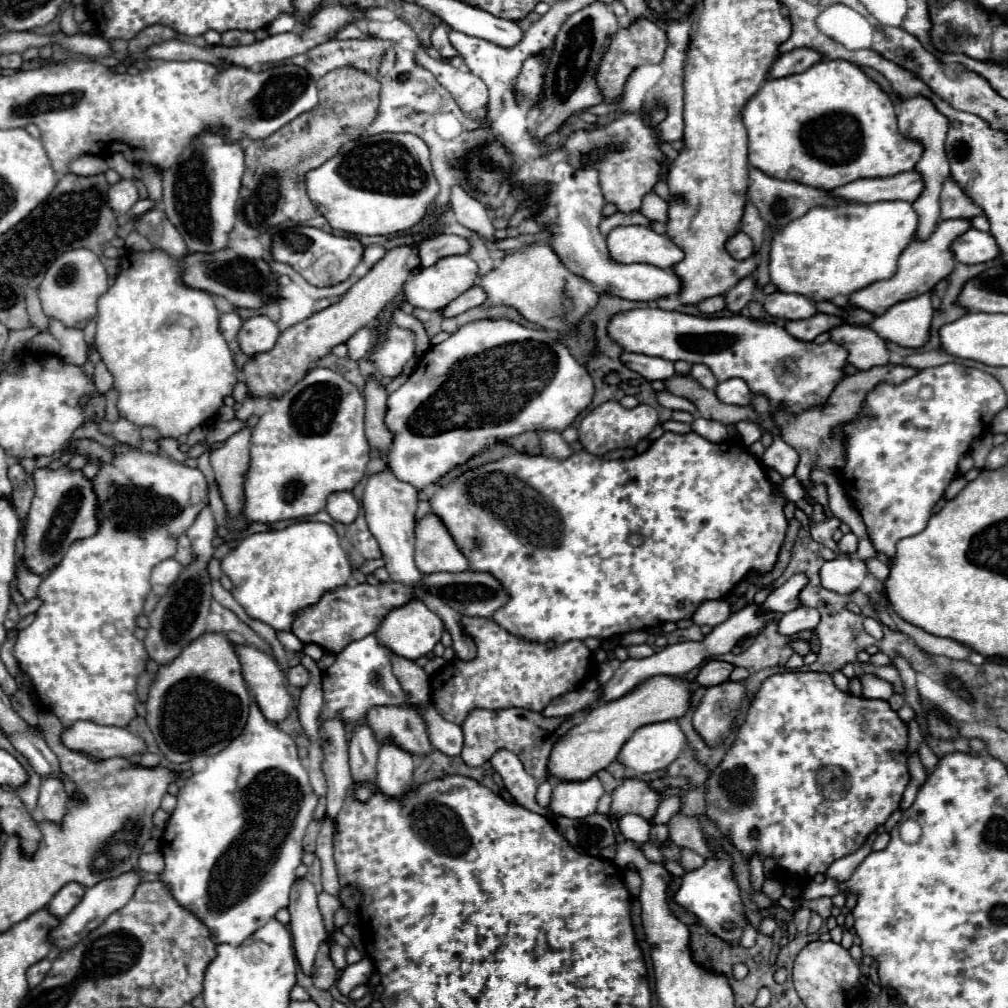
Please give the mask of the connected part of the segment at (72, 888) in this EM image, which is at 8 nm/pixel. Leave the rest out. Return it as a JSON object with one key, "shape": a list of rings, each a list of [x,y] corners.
{"shape":[[[67,883],[53,899],[51,903],[47,905],[47,909],[57,915],[57,917],[65,917],[69,915],[69,911],[73,911],[73,907],[81,901],[85,893],[85,887],[79,885],[79,883]]]}

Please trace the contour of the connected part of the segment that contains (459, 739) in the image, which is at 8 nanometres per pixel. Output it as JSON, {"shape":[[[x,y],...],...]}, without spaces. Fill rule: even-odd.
{"shape":[[[429,703],[423,711],[423,719],[427,725],[427,733],[431,739],[431,745],[445,753],[445,755],[461,755],[461,747],[465,743],[465,737],[461,735],[461,727],[455,723],[445,721],[435,707]]]}

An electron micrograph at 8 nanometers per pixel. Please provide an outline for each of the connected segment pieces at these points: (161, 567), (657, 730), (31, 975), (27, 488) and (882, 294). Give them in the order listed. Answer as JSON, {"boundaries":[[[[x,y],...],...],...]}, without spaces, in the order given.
{"boundaries":[[[[175,559],[161,561],[151,573],[151,593],[159,597],[165,595],[165,591],[171,587],[171,583],[177,579],[179,573],[181,573],[181,565]]],[[[663,721],[639,727],[623,745],[619,761],[637,775],[655,773],[673,763],[685,749],[685,733],[677,721]]],[[[41,959],[39,963],[31,965],[31,967],[29,967],[29,971],[27,971],[29,987],[37,987],[37,985],[45,979],[45,975],[47,975],[49,967],[51,967],[51,961],[49,961],[49,959]]],[[[15,461],[9,467],[9,479],[11,479],[11,485],[13,485],[11,499],[13,499],[13,505],[15,505],[15,511],[17,511],[19,519],[25,521],[27,515],[29,515],[29,503],[31,503],[33,491],[35,491],[33,477],[23,469],[23,465],[19,461]]],[[[945,219],[945,221],[941,221],[937,225],[937,231],[933,231],[933,235],[929,239],[925,239],[925,243],[917,243],[917,239],[913,239],[909,243],[909,247],[899,257],[897,271],[891,279],[871,283],[869,287],[855,291],[853,295],[849,295],[849,303],[855,307],[861,307],[865,311],[871,311],[873,315],[883,315],[891,305],[895,305],[899,301],[907,301],[907,299],[913,299],[917,295],[929,293],[941,279],[945,279],[955,269],[957,259],[953,259],[953,251],[951,251],[953,239],[957,239],[957,235],[963,235],[969,229],[971,229],[969,219]]]]}

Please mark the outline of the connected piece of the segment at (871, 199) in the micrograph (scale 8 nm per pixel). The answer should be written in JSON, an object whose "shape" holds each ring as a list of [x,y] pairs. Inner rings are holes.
{"shape":[[[917,171],[901,173],[881,179],[857,179],[831,191],[831,195],[853,203],[879,203],[879,201],[909,201],[921,195],[921,175]]]}

